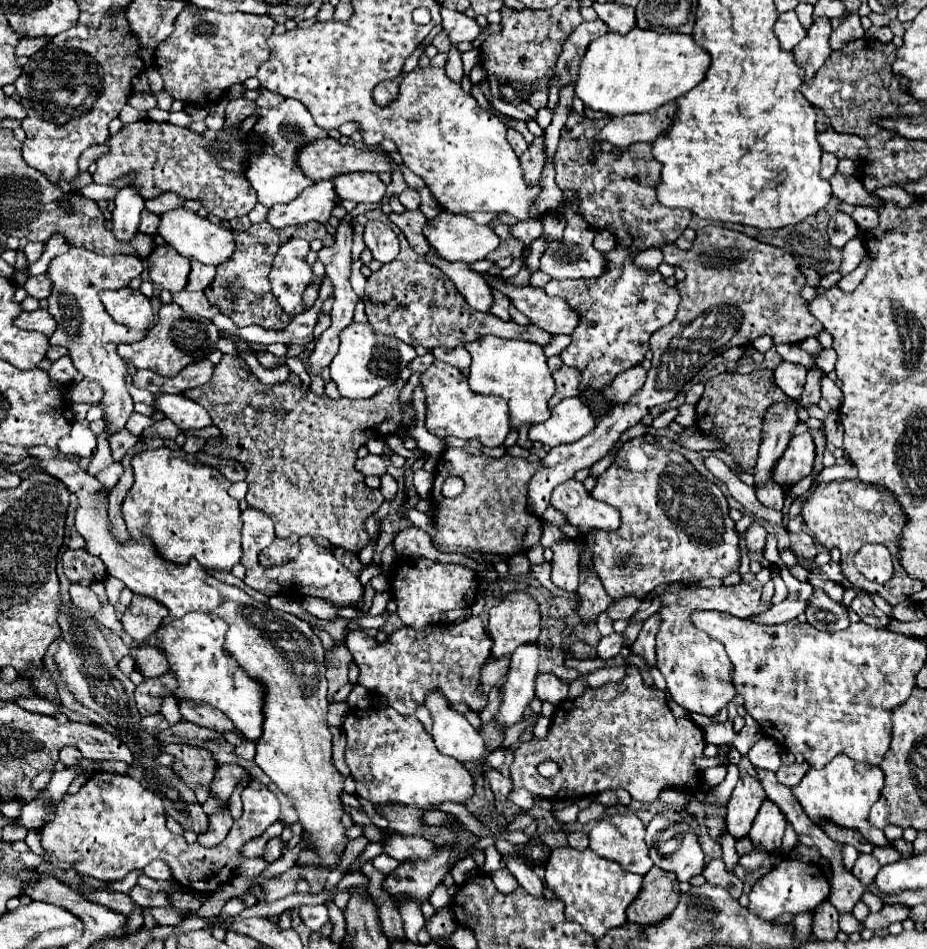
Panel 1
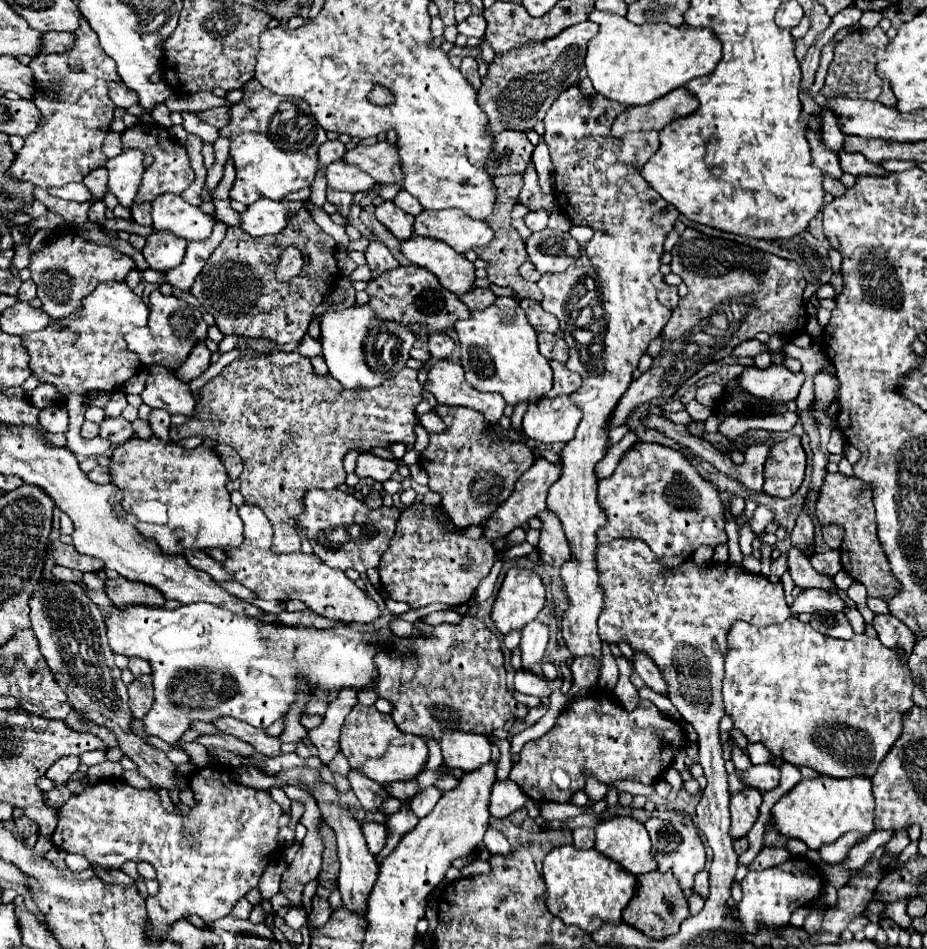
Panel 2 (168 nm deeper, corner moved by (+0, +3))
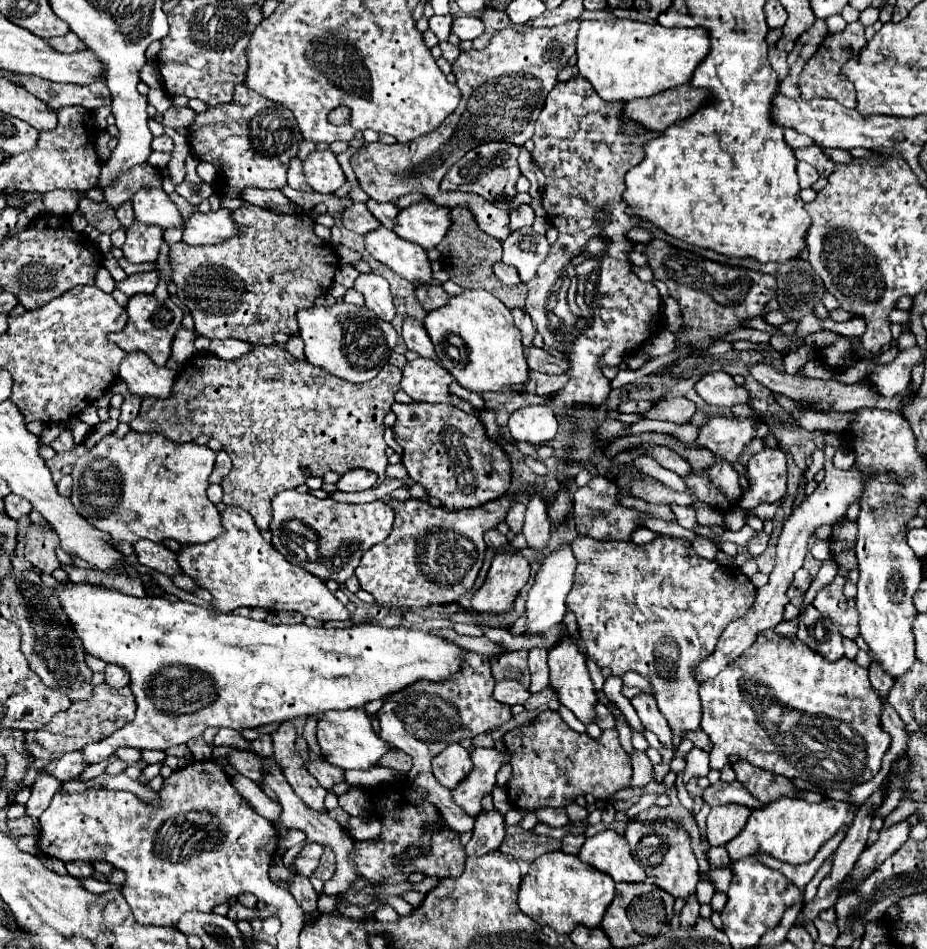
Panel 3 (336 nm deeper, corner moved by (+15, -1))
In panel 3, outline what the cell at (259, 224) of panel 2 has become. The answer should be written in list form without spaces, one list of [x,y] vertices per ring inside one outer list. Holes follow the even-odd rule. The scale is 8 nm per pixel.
[[[227,210],[205,212],[205,214],[195,212],[185,222],[183,242],[189,246],[217,244],[219,240],[225,240],[237,232],[239,232],[239,228],[233,224],[231,212],[227,212]]]

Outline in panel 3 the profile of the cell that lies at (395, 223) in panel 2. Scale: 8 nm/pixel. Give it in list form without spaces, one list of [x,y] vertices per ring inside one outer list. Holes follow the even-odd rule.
[[[353,204],[349,208],[343,210],[343,226],[351,232],[357,232],[357,234],[365,234],[365,232],[371,232],[379,226],[377,218],[371,216],[371,212],[367,210],[365,204]]]

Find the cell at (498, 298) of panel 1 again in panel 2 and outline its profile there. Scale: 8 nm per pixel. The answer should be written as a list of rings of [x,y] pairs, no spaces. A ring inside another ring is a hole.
[[[474,288],[470,294],[460,296],[460,300],[470,308],[470,310],[482,310],[488,308],[496,302],[494,292],[490,292],[490,288]]]

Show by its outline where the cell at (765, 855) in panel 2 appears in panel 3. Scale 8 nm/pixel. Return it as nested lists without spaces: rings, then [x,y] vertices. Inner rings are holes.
[[[711,868],[709,872],[701,874],[701,878],[711,880],[715,886],[715,892],[727,892],[731,882],[731,870],[729,868]]]

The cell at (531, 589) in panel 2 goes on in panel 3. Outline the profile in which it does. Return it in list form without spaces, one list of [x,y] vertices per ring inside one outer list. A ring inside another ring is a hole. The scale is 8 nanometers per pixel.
[[[519,552],[497,554],[491,562],[485,584],[477,592],[473,592],[473,596],[471,596],[471,608],[481,610],[481,612],[507,612],[507,610],[511,610],[513,600],[519,594],[519,590],[527,584],[527,578],[529,578],[527,558],[523,558]]]

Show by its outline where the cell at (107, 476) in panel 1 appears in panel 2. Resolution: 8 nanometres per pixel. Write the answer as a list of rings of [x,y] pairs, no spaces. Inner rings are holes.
[[[96,466],[92,472],[88,472],[88,478],[94,480],[94,482],[98,482],[98,484],[108,484],[112,480],[112,474],[104,466]]]

